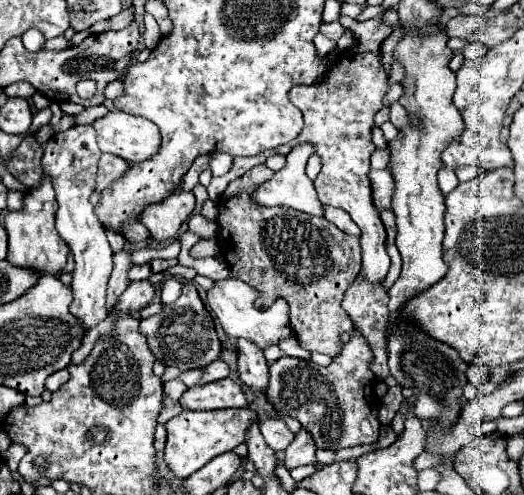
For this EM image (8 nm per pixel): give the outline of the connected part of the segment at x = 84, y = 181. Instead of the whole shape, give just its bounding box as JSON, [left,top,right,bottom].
[42,125,114,329]

